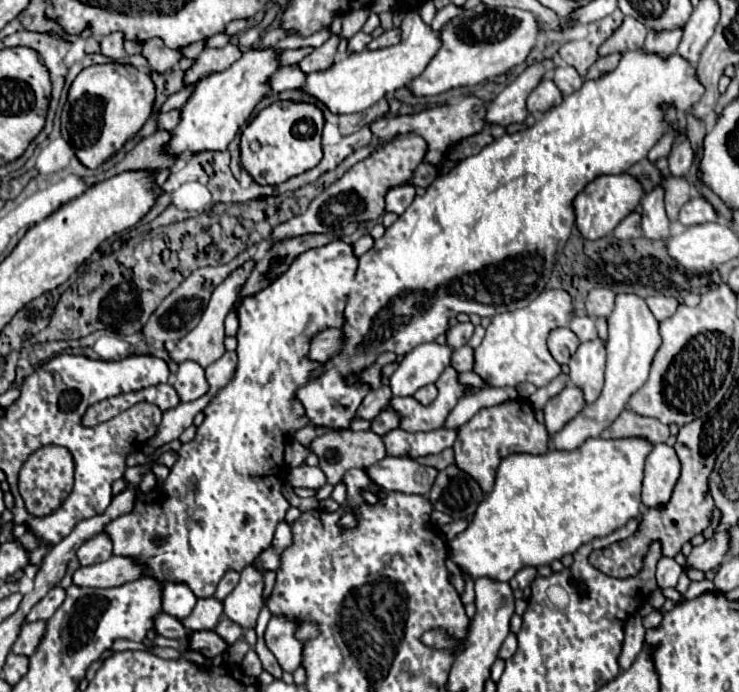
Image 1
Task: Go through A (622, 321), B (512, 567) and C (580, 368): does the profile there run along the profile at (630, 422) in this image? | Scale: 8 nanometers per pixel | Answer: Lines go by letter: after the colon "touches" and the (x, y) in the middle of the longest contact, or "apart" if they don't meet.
A: touches (614, 420)
B: touches (629, 437)
C: apart

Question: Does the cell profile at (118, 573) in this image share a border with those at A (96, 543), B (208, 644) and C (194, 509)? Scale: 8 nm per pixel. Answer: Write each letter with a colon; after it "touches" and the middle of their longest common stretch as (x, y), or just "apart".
A: touches (96, 562)
B: apart
C: touches (133, 562)

